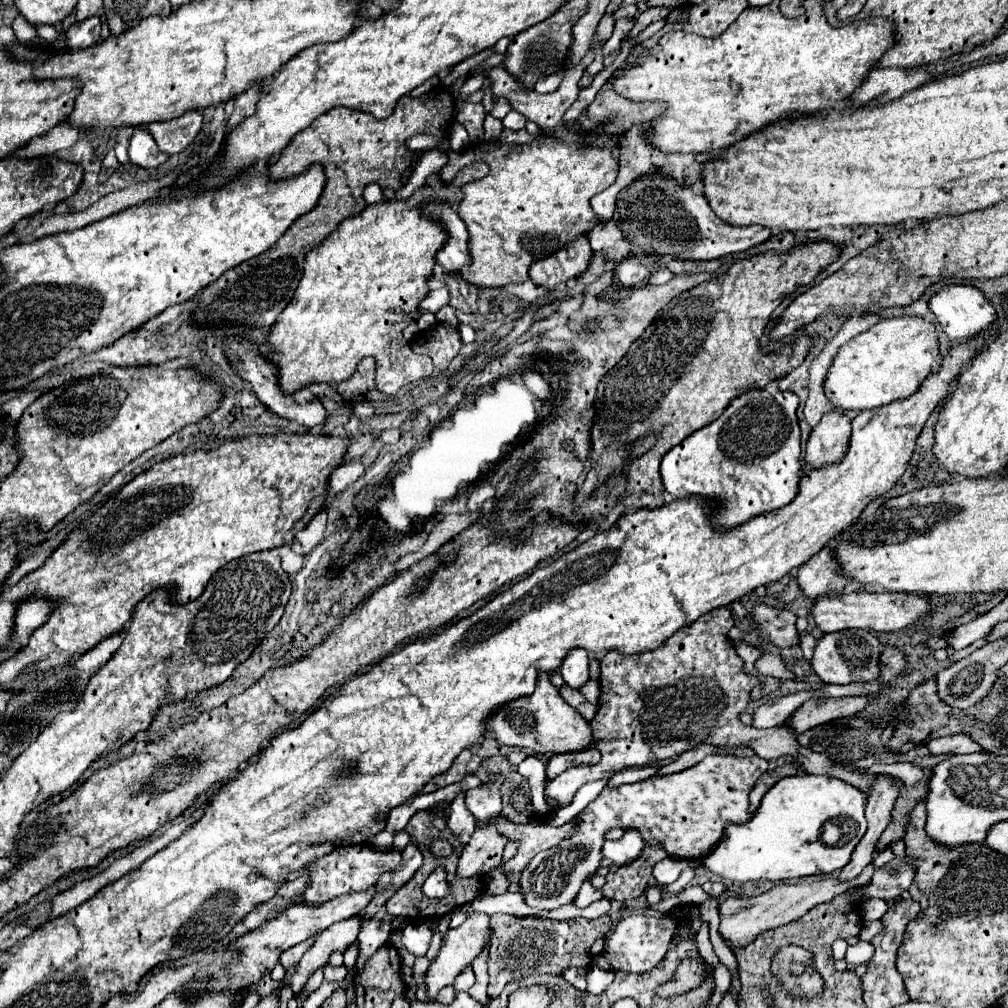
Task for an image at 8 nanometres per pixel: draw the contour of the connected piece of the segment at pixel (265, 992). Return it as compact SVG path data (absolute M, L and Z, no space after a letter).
M267 974L263 980L259 980L259 984L255 984L255 988L251 988L251 992L257 992L263 998L263 996L269 996L277 986L279 982L271 980L271 974Z

